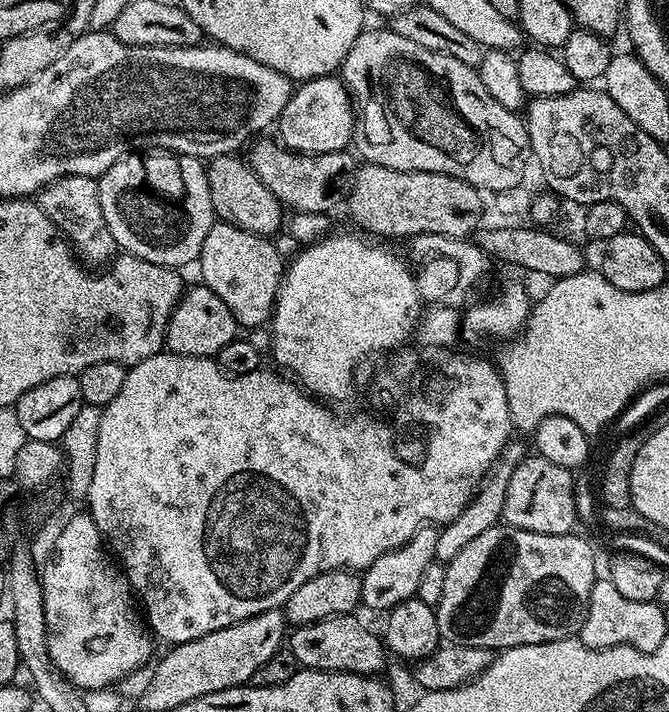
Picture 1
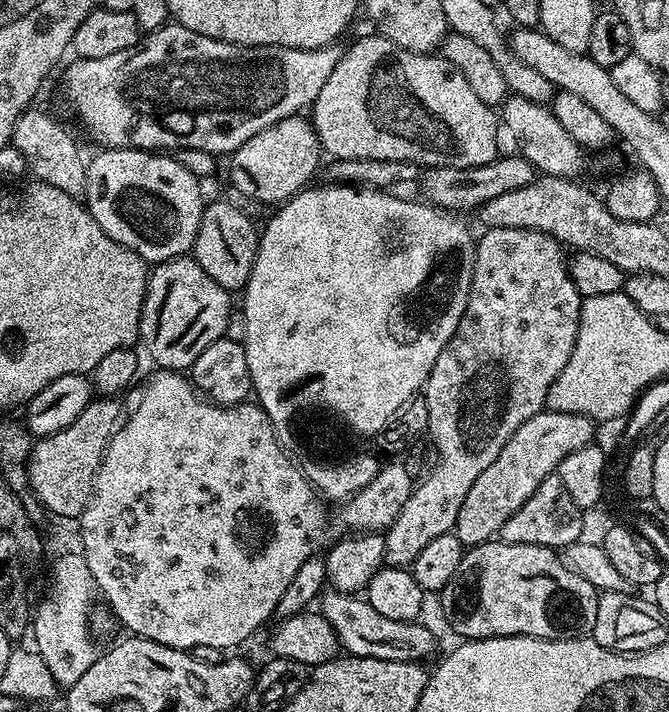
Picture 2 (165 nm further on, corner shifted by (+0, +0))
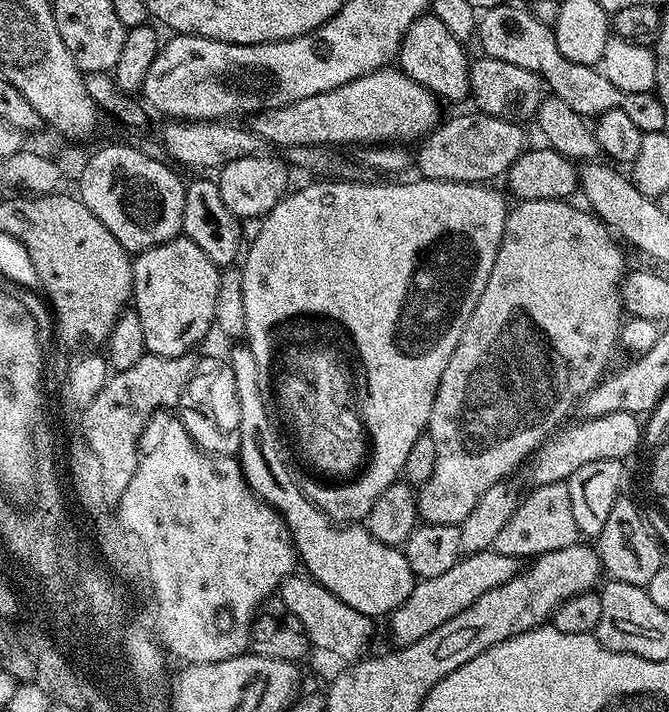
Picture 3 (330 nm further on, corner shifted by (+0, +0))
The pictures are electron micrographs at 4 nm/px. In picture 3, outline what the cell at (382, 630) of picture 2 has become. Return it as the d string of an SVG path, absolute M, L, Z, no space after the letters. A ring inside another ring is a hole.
M307 574L288 576L278 589L279 596L285 610L297 620L293 621L307 636L313 649L321 648L332 656L341 656L347 662L365 655L364 647L372 640L373 617L363 616L358 610L354 610L354 606L346 606L346 602L334 598L330 590L326 590Z

